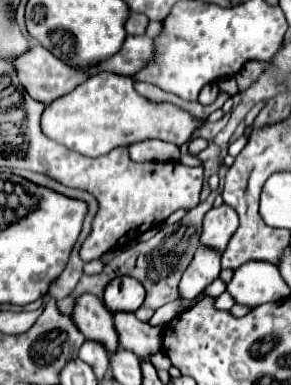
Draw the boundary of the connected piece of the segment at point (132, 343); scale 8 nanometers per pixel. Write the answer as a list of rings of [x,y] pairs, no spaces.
[[[114,312],[114,328],[118,334],[118,344],[138,358],[148,360],[150,354],[162,350],[164,330],[160,326],[150,326],[140,322],[132,312]]]

